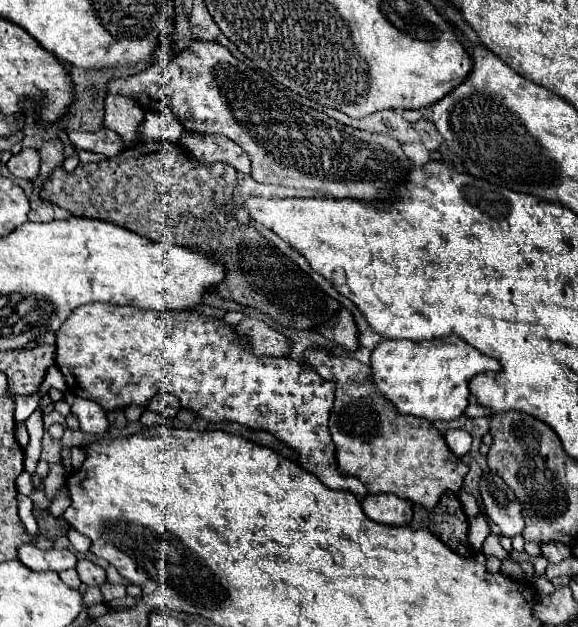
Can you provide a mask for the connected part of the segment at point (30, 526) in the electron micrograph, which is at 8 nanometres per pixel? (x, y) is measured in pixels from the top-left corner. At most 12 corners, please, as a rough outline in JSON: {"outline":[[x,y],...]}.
{"outline":[[18,494],[18,514],[26,531],[38,536],[35,531],[33,503],[27,496]]}

